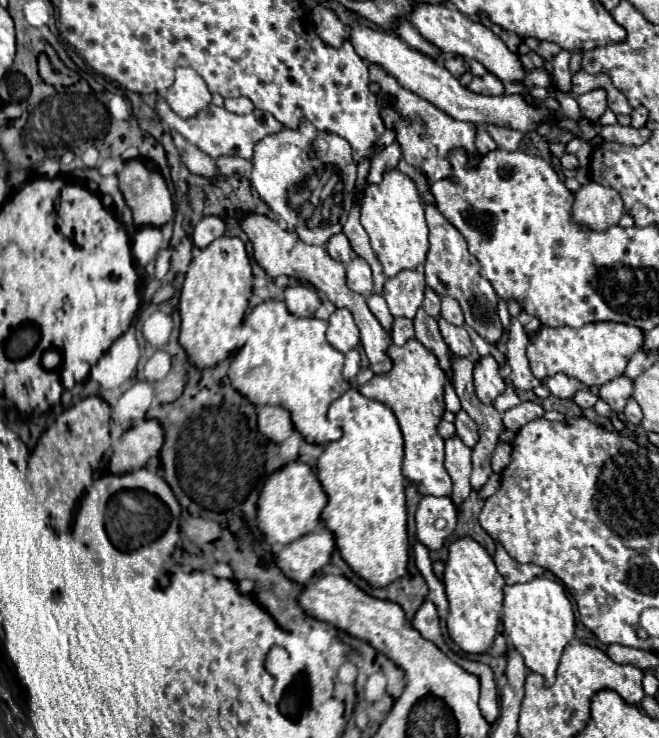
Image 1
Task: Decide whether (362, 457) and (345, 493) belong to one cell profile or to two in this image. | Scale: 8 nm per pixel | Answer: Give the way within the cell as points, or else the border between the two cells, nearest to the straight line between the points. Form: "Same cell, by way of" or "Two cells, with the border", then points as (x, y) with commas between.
Same cell, by way of (347, 475)

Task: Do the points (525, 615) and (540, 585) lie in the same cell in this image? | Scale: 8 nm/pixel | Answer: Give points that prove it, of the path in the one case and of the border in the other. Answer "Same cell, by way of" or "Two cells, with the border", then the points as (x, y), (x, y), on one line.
Same cell, by way of (531, 601)

